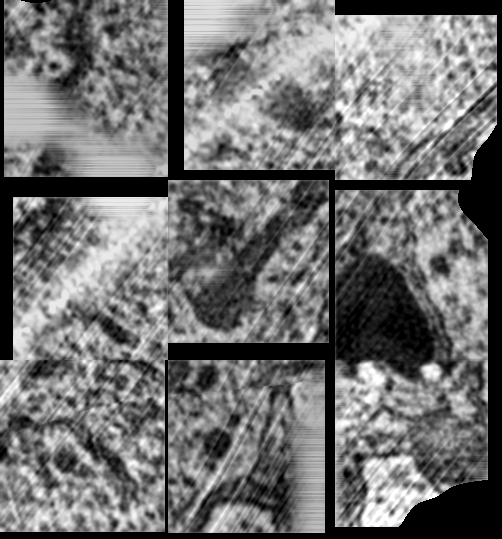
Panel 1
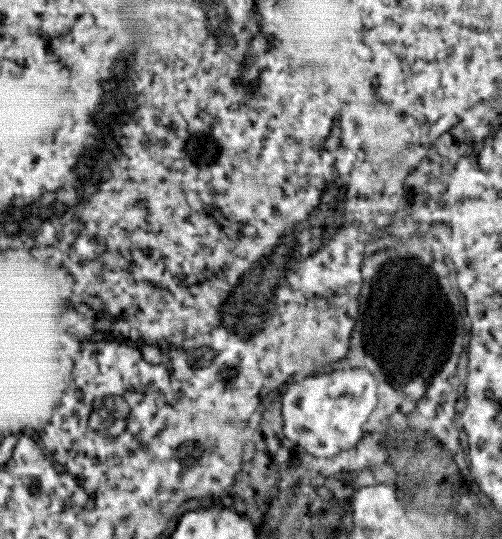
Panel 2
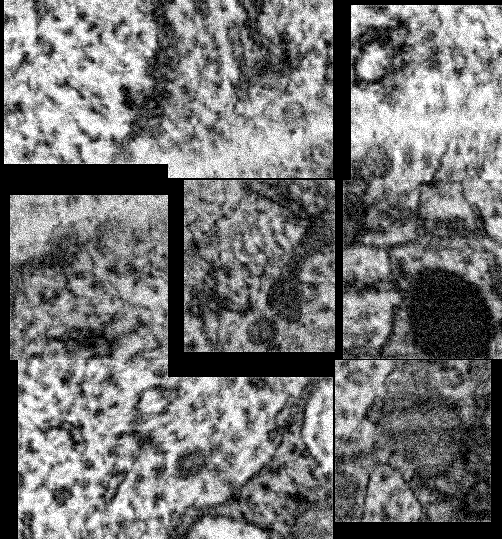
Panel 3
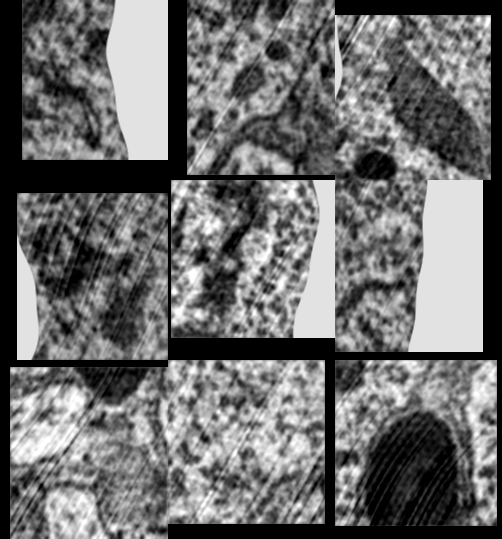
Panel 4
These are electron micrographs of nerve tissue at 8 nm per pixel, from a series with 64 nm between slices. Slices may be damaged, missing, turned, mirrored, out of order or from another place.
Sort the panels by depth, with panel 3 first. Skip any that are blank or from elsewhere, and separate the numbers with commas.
3, 2, 1, 4

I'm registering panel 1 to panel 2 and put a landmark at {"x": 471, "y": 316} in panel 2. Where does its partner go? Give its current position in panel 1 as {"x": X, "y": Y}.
{"x": 446, "y": 331}

